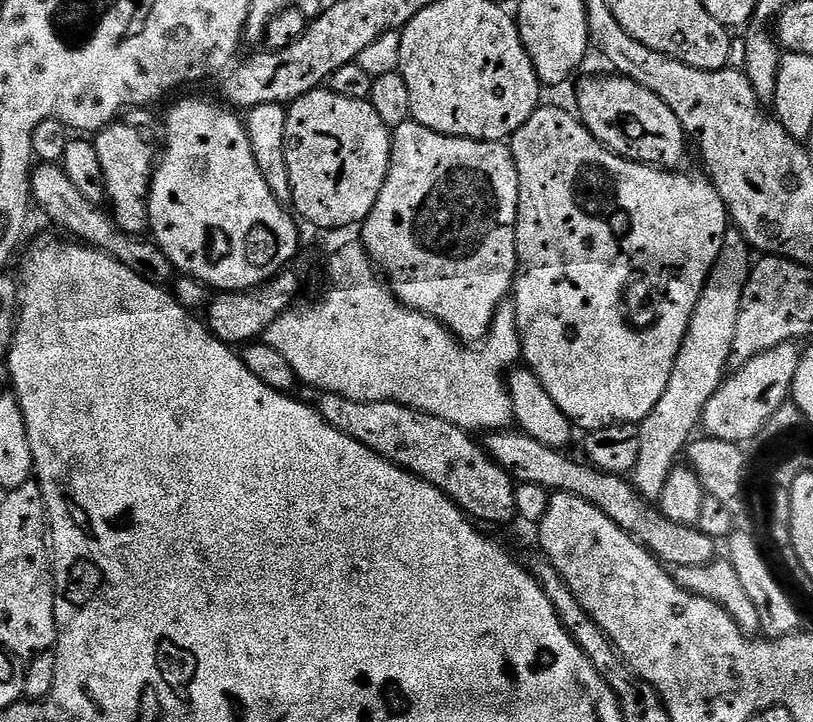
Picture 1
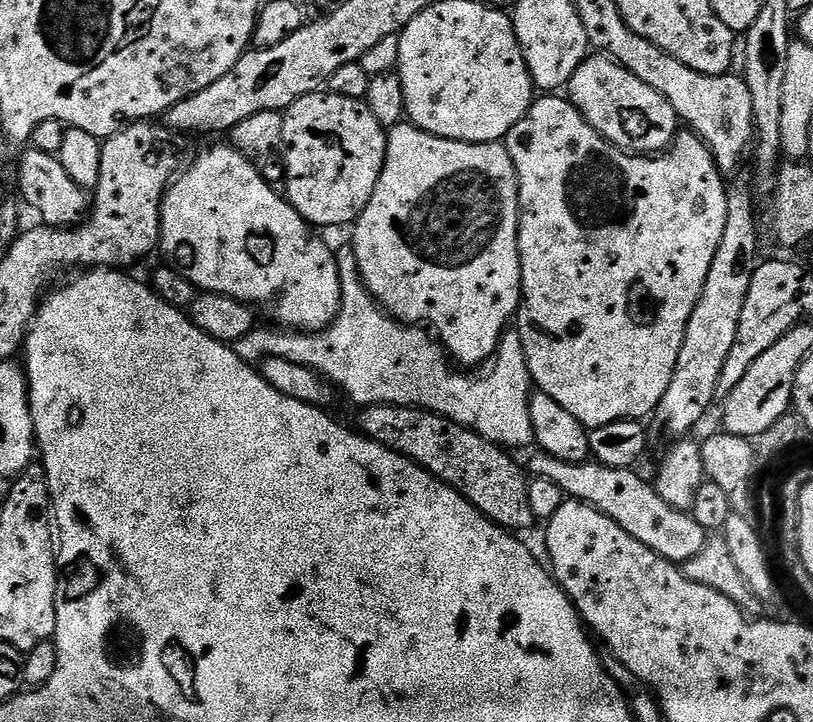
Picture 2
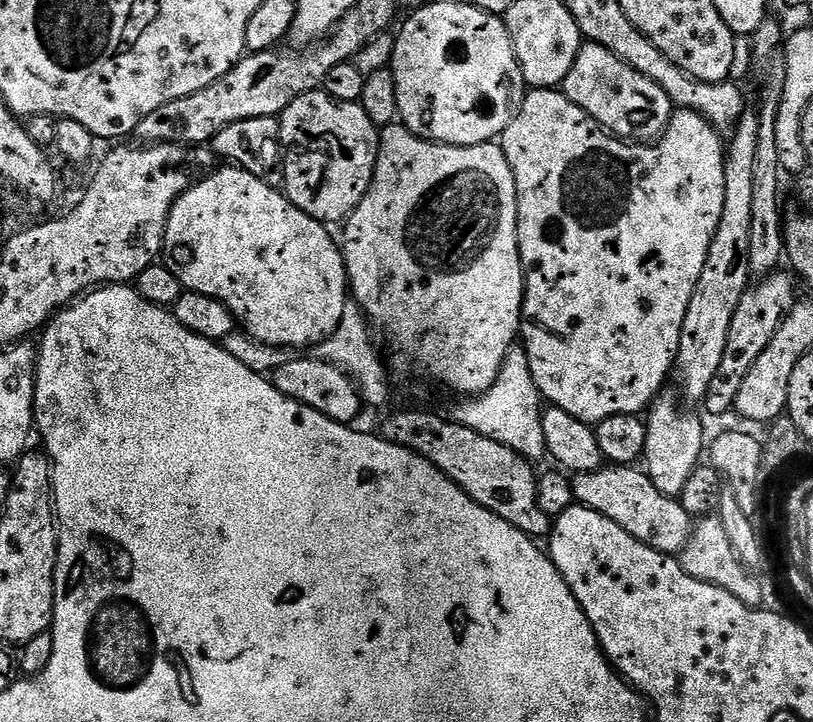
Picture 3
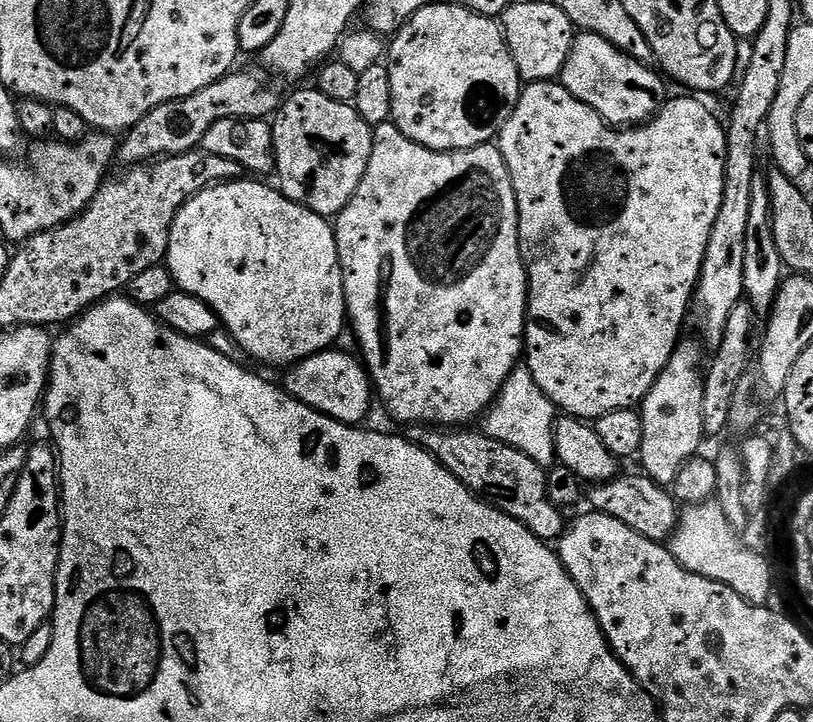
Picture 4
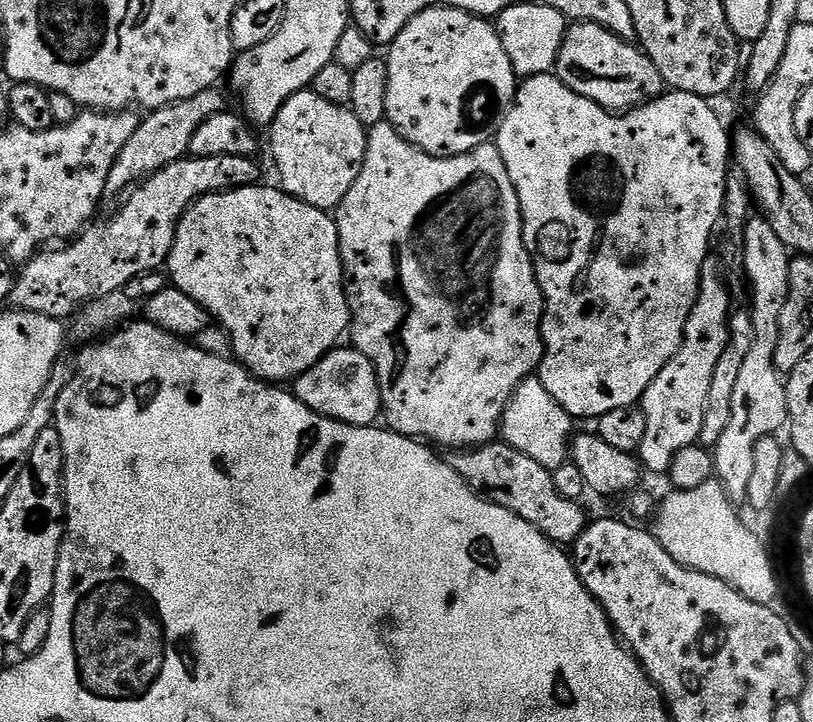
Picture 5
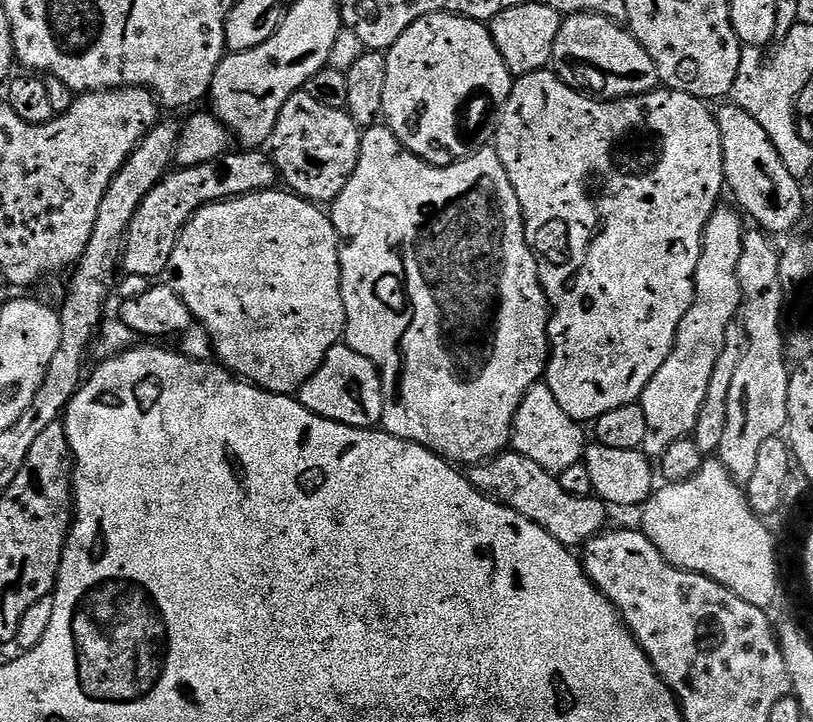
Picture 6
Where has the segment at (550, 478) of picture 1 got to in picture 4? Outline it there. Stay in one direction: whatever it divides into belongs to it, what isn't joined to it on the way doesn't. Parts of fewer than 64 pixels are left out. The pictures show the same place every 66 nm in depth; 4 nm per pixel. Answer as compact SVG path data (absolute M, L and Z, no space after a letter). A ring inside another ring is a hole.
M617 474L613 480L607 480L601 484L591 485L586 500L597 512L606 514L610 518L618 518L630 530L642 534L642 538L650 538L657 542L664 542L676 531L678 519L678 501L671 491L663 484L655 484L649 476L637 474L637 476L624 476Z

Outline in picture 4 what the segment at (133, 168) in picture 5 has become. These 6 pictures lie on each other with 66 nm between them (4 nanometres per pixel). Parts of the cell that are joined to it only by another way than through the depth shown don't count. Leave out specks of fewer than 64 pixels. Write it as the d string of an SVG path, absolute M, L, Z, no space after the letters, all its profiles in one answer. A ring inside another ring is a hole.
M260 66L240 71L229 72L218 82L206 86L206 90L190 94L190 98L178 98L150 110L142 122L123 133L118 144L119 163L124 163L124 166L146 164L199 149L206 138L206 130L210 130L214 122L222 122L222 118L262 120L271 117L282 103L277 77Z

